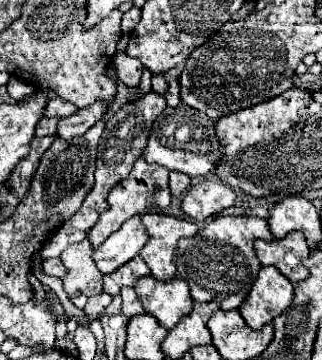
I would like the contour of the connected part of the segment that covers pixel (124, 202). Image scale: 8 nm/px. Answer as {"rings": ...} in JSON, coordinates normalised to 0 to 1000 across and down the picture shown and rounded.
{"rings":[[[429,442],[416,453],[416,469],[404,475],[398,497],[385,497],[379,508],[366,508],[342,542],[335,542],[335,586],[323,597],[311,597],[304,619],[267,647],[273,669],[286,675],[292,692],[304,692],[323,664],[354,647],[391,608],[416,603],[416,597],[447,597],[466,581],[509,581],[528,569],[528,525],[522,525],[522,486],[528,475],[516,475],[516,464],[491,464],[484,453],[453,453],[447,442]]]}

